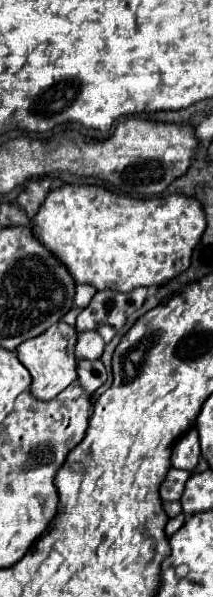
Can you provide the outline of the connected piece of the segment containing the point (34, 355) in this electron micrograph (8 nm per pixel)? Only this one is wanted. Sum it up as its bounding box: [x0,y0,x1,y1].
[17,308,81,401]

